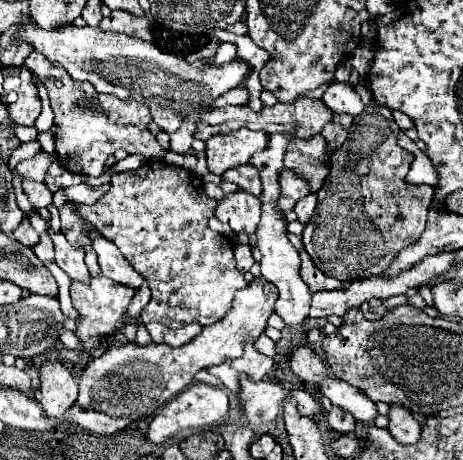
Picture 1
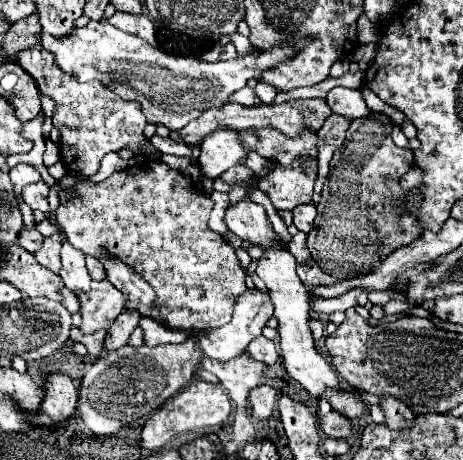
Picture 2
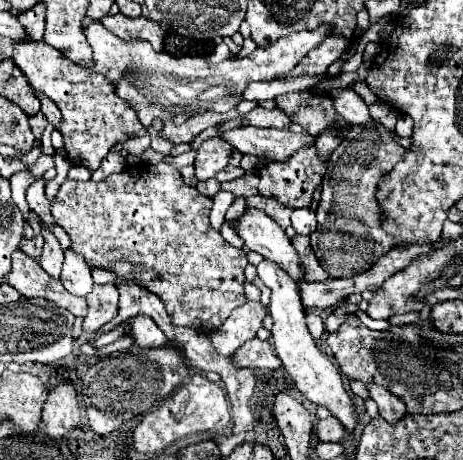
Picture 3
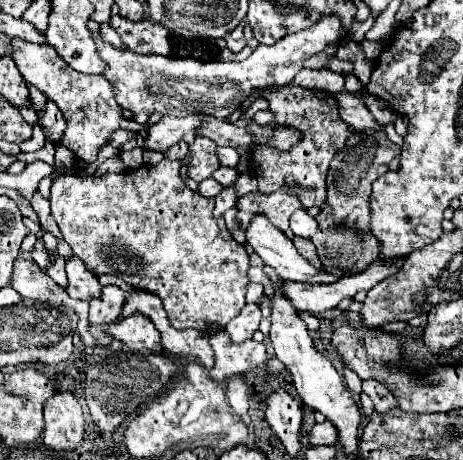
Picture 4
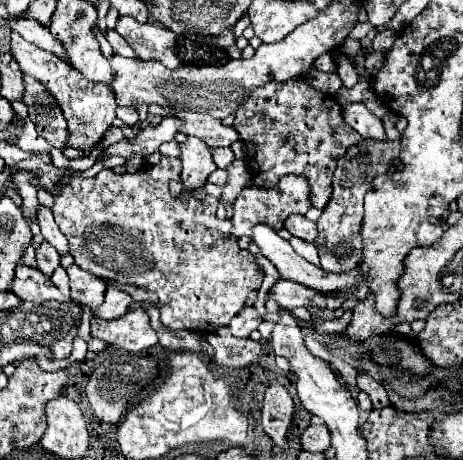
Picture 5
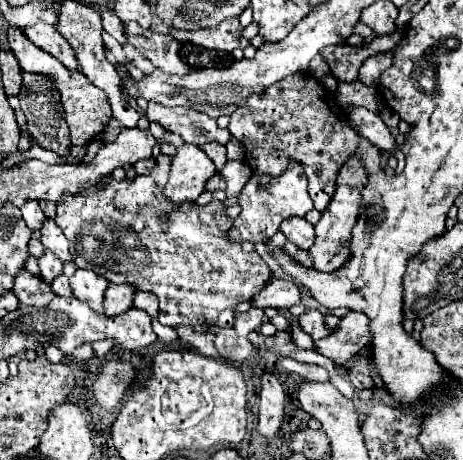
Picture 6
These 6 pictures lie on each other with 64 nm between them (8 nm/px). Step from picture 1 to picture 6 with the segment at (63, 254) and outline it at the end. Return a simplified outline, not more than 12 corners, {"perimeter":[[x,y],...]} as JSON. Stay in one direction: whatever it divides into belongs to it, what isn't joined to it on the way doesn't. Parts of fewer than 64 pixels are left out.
{"perimeter":[[92,270],[70,278],[74,298],[102,312],[108,280]]}

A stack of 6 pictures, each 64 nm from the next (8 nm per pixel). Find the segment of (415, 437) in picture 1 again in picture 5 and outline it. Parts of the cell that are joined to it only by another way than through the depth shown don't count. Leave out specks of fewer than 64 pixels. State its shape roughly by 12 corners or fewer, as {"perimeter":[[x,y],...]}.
{"perimeter":[[358,374],[358,390],[370,396],[376,410],[390,406],[388,394],[374,378]]}

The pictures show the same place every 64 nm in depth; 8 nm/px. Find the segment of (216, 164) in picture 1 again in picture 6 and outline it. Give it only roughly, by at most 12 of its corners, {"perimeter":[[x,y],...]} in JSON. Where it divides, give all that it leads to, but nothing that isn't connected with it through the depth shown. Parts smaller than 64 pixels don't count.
{"perimeter":[[182,144],[164,188],[172,202],[196,200],[214,162],[198,144]]}

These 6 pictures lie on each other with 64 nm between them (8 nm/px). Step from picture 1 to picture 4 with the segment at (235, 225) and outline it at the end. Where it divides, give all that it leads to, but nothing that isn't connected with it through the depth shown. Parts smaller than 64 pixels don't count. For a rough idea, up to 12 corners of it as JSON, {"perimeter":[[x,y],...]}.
{"perimeter":[[254,216],[246,242],[284,280],[322,284],[314,270],[268,218]]}

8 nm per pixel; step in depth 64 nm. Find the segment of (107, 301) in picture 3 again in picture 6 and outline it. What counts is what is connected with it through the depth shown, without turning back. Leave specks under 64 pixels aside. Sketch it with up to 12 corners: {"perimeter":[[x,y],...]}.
{"perimeter":[[110,284],[104,314],[118,316],[132,308],[134,288]]}

